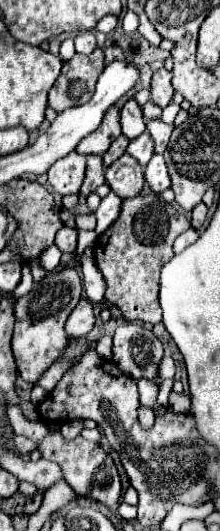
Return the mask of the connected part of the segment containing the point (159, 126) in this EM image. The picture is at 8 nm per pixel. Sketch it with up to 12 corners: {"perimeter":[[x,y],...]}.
{"perimeter":[[161,119],[147,123],[147,131],[155,141],[155,153],[167,149],[173,125]]}

